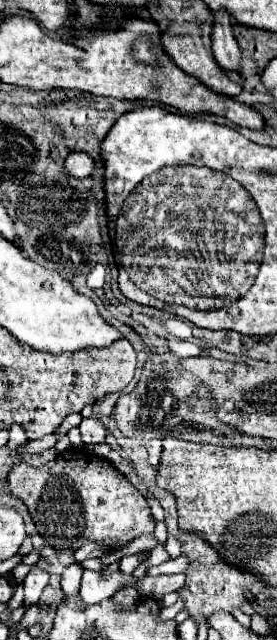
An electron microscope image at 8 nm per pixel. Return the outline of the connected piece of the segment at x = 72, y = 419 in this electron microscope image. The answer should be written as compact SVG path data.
M71 413L65 417L65 421L55 429L55 435L65 435L71 427L77 427L81 423L81 415L79 413Z

